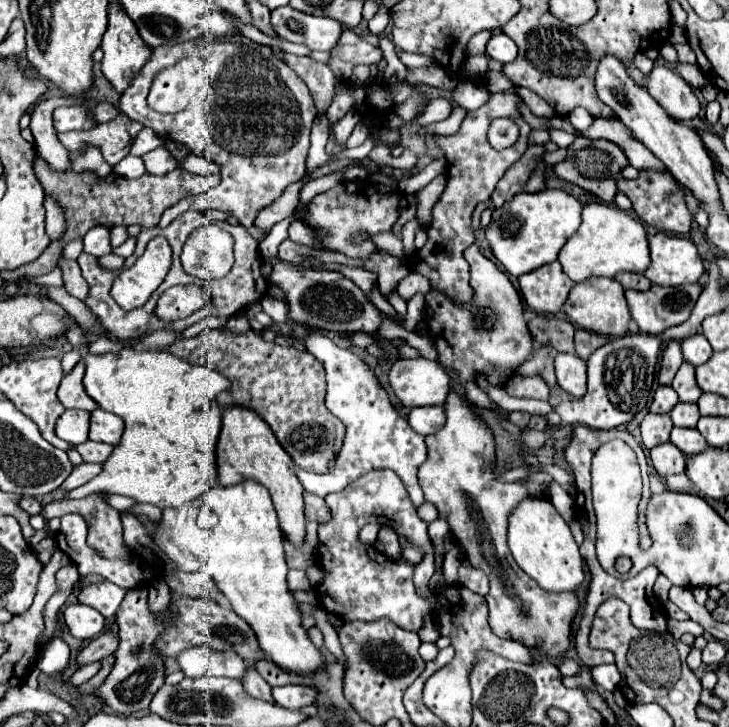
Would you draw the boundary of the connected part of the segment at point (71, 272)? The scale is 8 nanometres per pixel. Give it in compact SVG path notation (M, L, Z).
M61 261L61 273L63 273L63 283L65 283L65 289L77 297L77 299L85 299L87 297L87 281L83 279L81 275L81 269L79 269L79 263L77 261Z

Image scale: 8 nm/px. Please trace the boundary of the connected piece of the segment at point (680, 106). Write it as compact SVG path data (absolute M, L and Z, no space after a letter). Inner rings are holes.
M655 65L655 69L649 73L647 91L677 121L689 121L699 115L701 105L693 89L683 77L665 65Z

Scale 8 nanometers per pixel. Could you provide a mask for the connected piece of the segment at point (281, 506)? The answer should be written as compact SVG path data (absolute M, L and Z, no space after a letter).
M241 405L221 407L223 423L217 443L217 473L223 487L235 485L243 479L255 479L265 485L271 493L281 531L287 533L293 545L301 545L305 539L305 517L303 517L303 487L295 475L295 463L279 445L271 427L253 411Z

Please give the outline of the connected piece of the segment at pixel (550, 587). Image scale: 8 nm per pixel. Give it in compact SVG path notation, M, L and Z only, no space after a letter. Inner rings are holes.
M527 497L509 517L509 549L517 565L533 579L543 591L563 593L577 591L585 581L583 557L569 531L569 525L555 511L555 507L543 499Z

